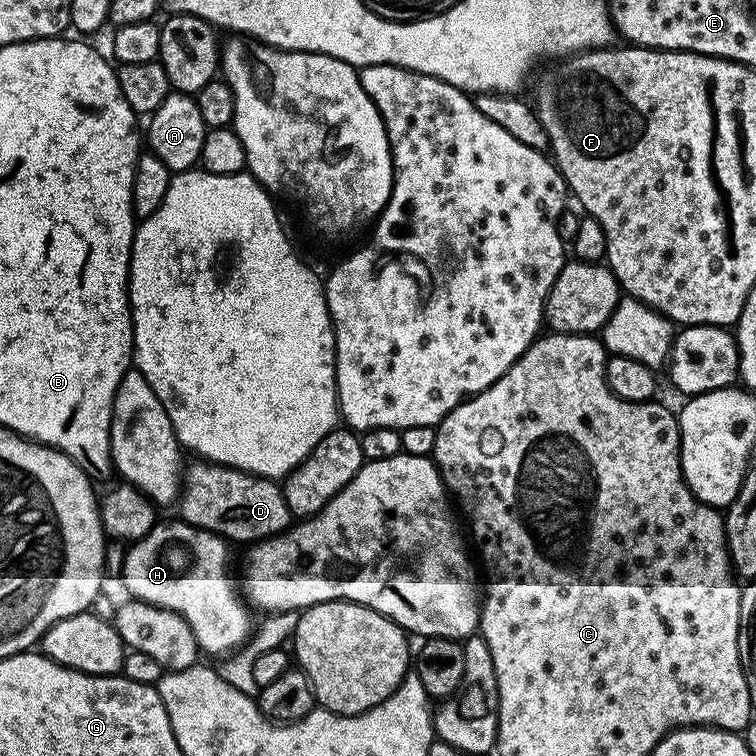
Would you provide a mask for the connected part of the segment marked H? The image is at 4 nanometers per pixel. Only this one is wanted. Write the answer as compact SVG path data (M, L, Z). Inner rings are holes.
M173 518L165 524L164 521L157 522L141 540L135 541L129 548L132 549L125 554L120 564L120 576L124 579L124 588L131 599L165 608L182 617L190 630L194 630L196 645L200 647L201 653L209 652L212 656L224 658L249 642L254 632L253 613L242 599L242 588L237 577L236 580L232 577L232 568L228 565L230 544L223 536Z

